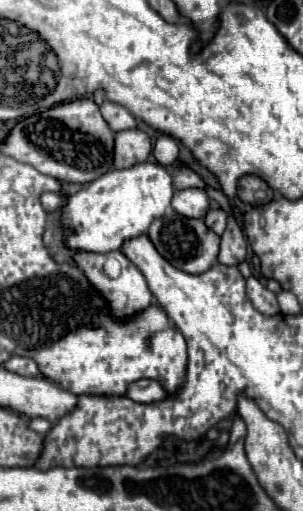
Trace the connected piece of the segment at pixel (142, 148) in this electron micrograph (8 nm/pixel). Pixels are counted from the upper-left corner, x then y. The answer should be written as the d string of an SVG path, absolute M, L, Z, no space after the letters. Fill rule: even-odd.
M123 130L115 136L115 168L131 168L145 162L151 154L151 138L139 130Z

